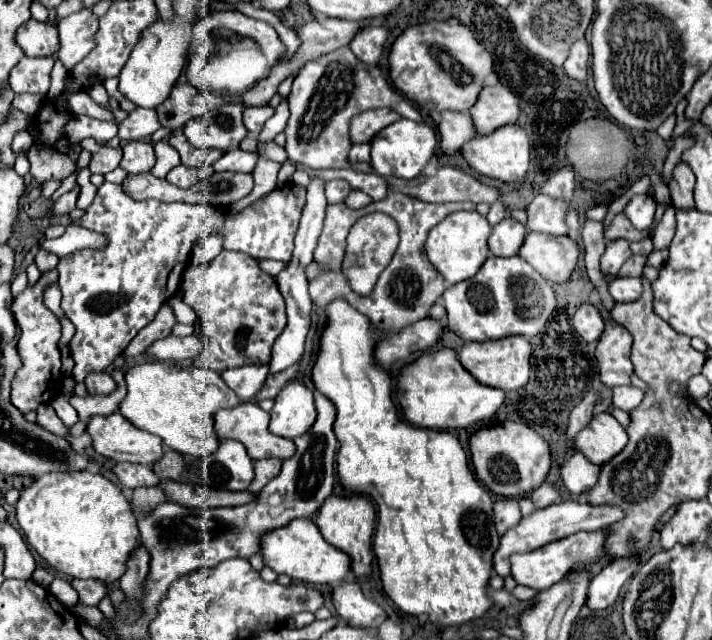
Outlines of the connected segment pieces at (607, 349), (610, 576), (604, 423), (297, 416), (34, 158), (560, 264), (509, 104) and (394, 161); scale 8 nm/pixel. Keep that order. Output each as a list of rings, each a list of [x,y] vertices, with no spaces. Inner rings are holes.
[[[606,320],[606,330],[598,342],[596,358],[600,362],[600,378],[608,388],[630,386],[630,332],[614,320]]]
[[[610,560],[592,580],[586,606],[590,610],[604,610],[612,606],[620,594],[620,588],[638,570],[638,566],[638,560]]]
[[[596,414],[572,440],[574,452],[584,454],[592,464],[604,464],[628,444],[626,430],[612,414]]]
[[[290,380],[274,398],[270,412],[270,432],[276,436],[296,438],[308,432],[316,420],[312,390],[298,380]]]
[[[30,146],[28,150],[28,160],[30,160],[30,174],[36,178],[38,188],[30,192],[32,200],[40,196],[40,186],[48,180],[64,180],[72,174],[74,164],[70,164],[70,158],[66,154],[60,154],[58,150],[46,148],[46,146]]]
[[[532,232],[526,236],[518,256],[524,258],[548,282],[566,282],[578,264],[580,248],[570,236]]]
[[[502,84],[484,86],[478,96],[478,102],[470,110],[470,116],[478,134],[492,134],[504,124],[516,124],[520,116],[520,106],[510,88]]]
[[[402,118],[398,122],[386,126],[382,132],[378,132],[372,138],[372,160],[370,160],[370,164],[380,176],[398,176],[398,178],[412,180],[416,176],[420,176],[424,166],[430,162],[436,146],[438,146],[438,138],[436,138],[434,128],[430,128],[424,122],[412,122],[412,120]]]

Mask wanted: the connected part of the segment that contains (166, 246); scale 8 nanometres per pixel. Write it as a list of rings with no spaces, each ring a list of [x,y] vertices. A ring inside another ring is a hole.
[[[104,182],[76,224],[104,234],[108,238],[106,246],[102,250],[84,248],[58,262],[62,310],[76,326],[76,334],[70,340],[70,354],[76,362],[72,370],[74,380],[84,382],[90,372],[104,372],[124,352],[128,342],[154,320],[160,306],[178,292],[180,276],[200,240],[218,234],[226,250],[290,262],[304,202],[306,188],[288,182],[230,216],[226,208],[214,204],[136,202],[124,194],[122,186]],[[174,270],[176,278],[172,278]]]

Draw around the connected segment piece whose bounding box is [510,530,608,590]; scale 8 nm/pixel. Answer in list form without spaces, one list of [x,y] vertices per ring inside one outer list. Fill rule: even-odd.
[[[604,530],[600,532],[578,532],[572,534],[568,538],[550,542],[538,550],[532,550],[528,554],[512,554],[510,556],[510,568],[512,568],[512,578],[516,580],[516,584],[534,588],[534,590],[546,590],[552,584],[556,584],[558,580],[562,580],[566,576],[566,572],[570,568],[574,568],[580,562],[592,562],[600,556],[608,556],[604,550]]]

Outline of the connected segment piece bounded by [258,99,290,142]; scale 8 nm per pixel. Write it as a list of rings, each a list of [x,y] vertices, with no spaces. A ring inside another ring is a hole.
[[[282,99],[275,109],[274,115],[269,118],[258,136],[259,142],[272,141],[281,132],[284,131],[288,118],[290,116],[287,99]]]

